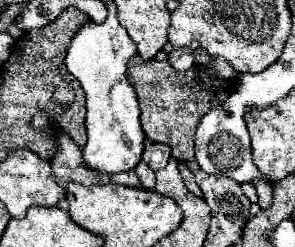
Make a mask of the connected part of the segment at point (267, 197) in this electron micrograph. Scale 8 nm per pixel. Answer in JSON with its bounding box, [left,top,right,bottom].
[252,180,272,208]

